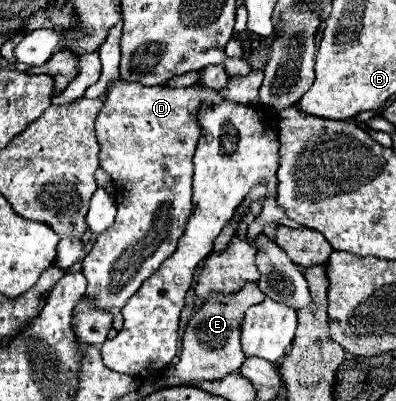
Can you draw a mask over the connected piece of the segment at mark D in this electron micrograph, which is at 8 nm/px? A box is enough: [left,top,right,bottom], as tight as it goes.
[83,70,263,331]

